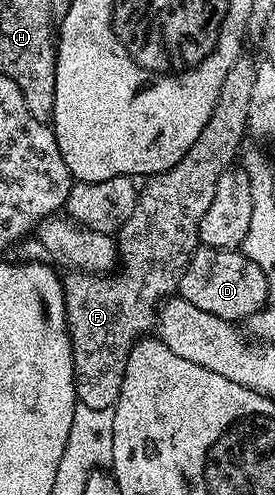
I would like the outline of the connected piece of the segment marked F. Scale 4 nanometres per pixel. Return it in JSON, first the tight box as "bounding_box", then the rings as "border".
{"bounding_box":[62,57,256,410],"border":[[[238,57],[232,68],[228,68],[224,84],[220,84],[220,96],[216,96],[216,108],[212,108],[208,124],[204,124],[200,136],[196,136],[196,144],[192,144],[192,148],[188,148],[188,152],[184,152],[184,156],[180,156],[180,160],[172,164],[172,168],[168,168],[163,174],[151,174],[143,181],[146,183],[141,183],[132,216],[128,216],[126,223],[116,231],[120,269],[109,276],[70,272],[62,278],[66,330],[70,334],[70,347],[74,357],[74,393],[81,405],[101,410],[113,407],[120,396],[130,349],[139,338],[153,331],[150,329],[154,326],[154,318],[156,322],[156,311],[160,303],[177,291],[178,278],[190,263],[190,255],[200,245],[198,240],[200,220],[204,212],[208,212],[208,204],[212,204],[212,196],[216,192],[216,180],[220,180],[220,172],[229,170],[235,165],[243,149],[242,137],[248,134],[249,104],[252,84],[256,79],[255,65],[255,59]]]}

